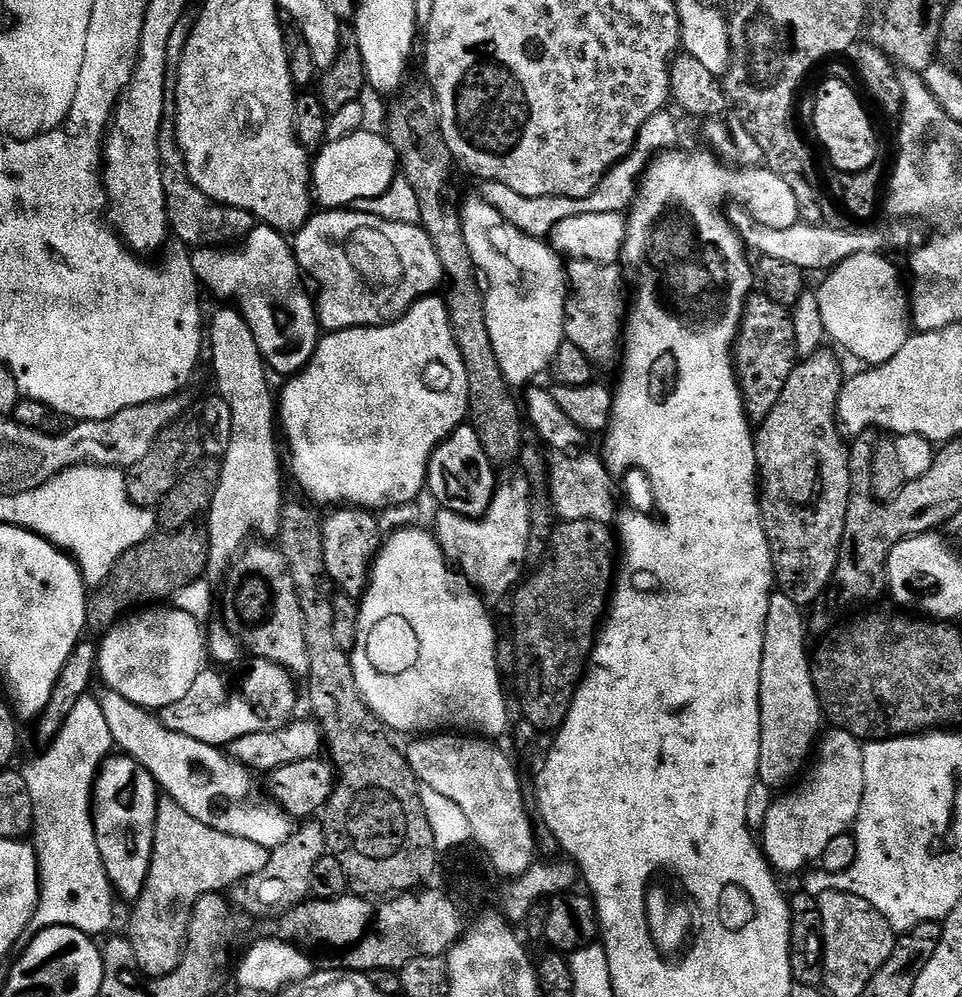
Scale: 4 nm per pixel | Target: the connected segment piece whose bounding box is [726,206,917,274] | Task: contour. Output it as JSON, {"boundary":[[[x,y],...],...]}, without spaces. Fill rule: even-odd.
{"boundary":[[[732,206],[729,208],[732,209],[727,209],[726,212],[728,223],[736,229],[736,233],[744,239],[745,245],[753,253],[760,256],[778,258],[778,262],[787,262],[790,266],[798,266],[801,272],[805,274],[811,274],[811,272],[827,274],[842,262],[846,262],[855,256],[874,256],[883,253],[887,244],[892,248],[909,247],[908,249],[911,249],[917,243],[916,232],[908,225],[911,224],[908,222],[896,222],[893,228],[888,229],[868,229],[868,226],[827,228],[824,224],[812,224],[816,222],[797,222],[794,226],[789,226],[786,229],[772,229],[770,226],[757,222],[752,213],[743,206]]]}

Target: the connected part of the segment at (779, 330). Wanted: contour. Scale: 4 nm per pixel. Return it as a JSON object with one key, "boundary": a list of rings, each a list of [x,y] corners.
{"boundary":[[[759,292],[751,293],[744,303],[737,340],[733,344],[733,365],[744,397],[745,412],[753,423],[759,424],[769,416],[797,363],[789,309],[770,302]]]}

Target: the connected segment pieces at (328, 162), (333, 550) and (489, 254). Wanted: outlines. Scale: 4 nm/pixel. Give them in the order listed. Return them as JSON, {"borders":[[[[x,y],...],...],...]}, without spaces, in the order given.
{"borders":[[[[361,130],[341,140],[328,140],[311,165],[311,191],[321,209],[340,210],[358,200],[373,200],[398,179],[398,157],[387,135]]],[[[340,506],[328,517],[323,517],[320,524],[322,534],[322,554],[326,562],[326,576],[337,589],[341,588],[348,596],[359,598],[363,596],[368,586],[368,577],[372,570],[372,561],[380,551],[382,535],[380,524],[375,520],[373,513],[351,506]]],[[[479,199],[466,201],[460,208],[460,221],[466,234],[466,246],[470,246],[470,254],[481,279],[486,330],[490,332],[490,342],[494,346],[498,366],[509,385],[528,386],[535,381],[532,379],[539,372],[549,371],[554,354],[558,354],[560,345],[565,343],[564,307],[568,297],[566,264],[551,243],[545,242],[539,236],[527,236],[522,230],[518,230],[518,226],[508,223],[506,218],[494,211],[484,210],[480,216],[480,208],[482,209],[482,204]]]]}

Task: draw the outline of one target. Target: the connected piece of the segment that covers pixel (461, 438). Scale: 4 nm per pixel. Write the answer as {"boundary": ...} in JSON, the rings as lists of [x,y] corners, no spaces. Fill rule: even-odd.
{"boundary":[[[461,426],[432,451],[426,488],[429,493],[432,491],[433,498],[440,503],[443,511],[479,518],[490,506],[492,494],[498,487],[495,471],[497,469],[482,446],[482,438],[478,438],[471,426]]]}

